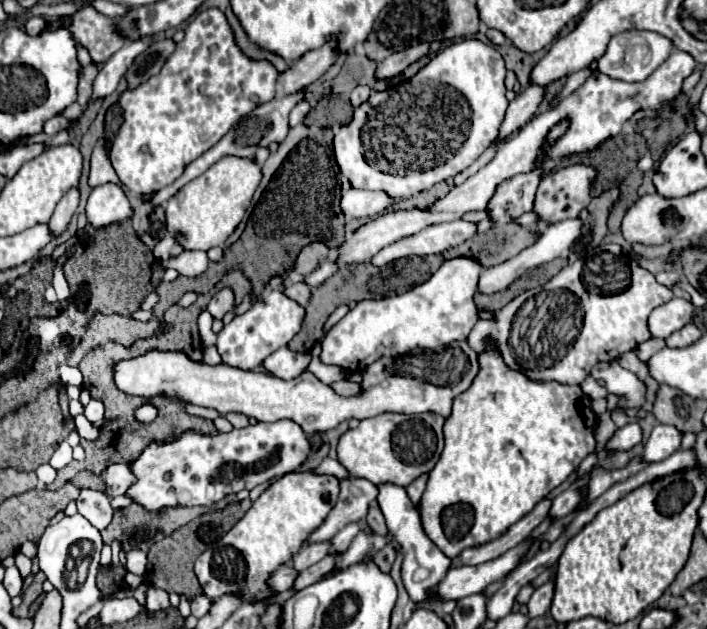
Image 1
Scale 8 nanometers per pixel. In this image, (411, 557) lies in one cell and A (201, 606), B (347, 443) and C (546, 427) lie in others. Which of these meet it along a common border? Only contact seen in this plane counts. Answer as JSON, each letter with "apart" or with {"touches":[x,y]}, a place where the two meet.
{"A":"apart","B":{"touches":[392,482]},"C":{"touches":[429,537]}}

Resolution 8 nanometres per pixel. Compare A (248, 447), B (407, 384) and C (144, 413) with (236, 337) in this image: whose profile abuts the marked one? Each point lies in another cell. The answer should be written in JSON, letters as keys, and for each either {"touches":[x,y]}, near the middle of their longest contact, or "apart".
{"A":"apart","B":{"touches":[237,368]},"C":"apart"}

